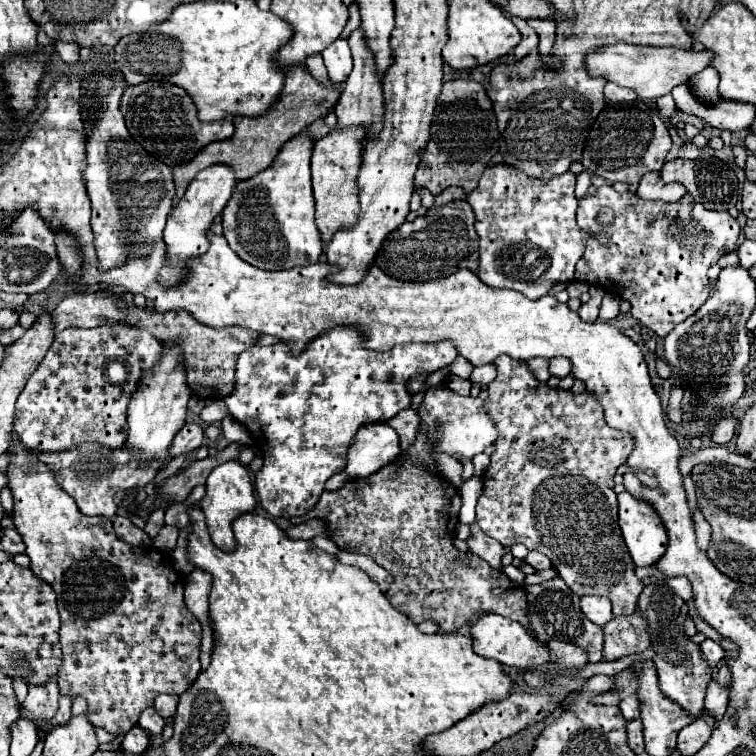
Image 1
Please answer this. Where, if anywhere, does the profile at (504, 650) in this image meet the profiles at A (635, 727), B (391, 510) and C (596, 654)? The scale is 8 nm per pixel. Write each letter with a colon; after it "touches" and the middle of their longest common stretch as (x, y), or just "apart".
A: apart
B: touches (506, 618)
C: touches (539, 640)

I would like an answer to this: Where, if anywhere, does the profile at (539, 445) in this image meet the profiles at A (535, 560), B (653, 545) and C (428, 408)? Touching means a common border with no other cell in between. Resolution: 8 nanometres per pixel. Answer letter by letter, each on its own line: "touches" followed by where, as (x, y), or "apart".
A: touches (542, 554)
B: touches (622, 533)
C: touches (492, 420)

